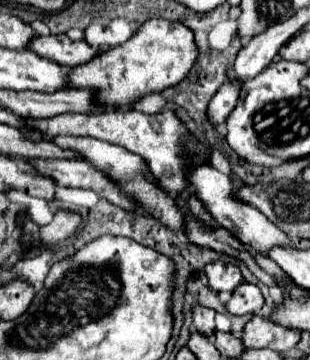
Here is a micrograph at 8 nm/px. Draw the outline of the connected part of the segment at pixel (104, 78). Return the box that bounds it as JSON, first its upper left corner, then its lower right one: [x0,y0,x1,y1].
[68,19,198,109]

